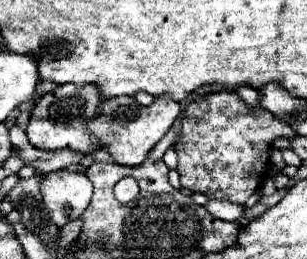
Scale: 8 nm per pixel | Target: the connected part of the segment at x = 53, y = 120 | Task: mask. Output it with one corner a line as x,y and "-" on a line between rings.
72,83
58,85
56,89
42,95
38,99
36,107
32,109
28,129
26,129
30,143
36,149
42,149
42,151
74,149
74,151
80,151
80,153
90,153
90,151
98,149
100,145
98,145
96,137
90,135
84,125
90,117
94,117
98,113
100,101
102,101
102,95
100,95
96,85
86,85
86,87
76,87

